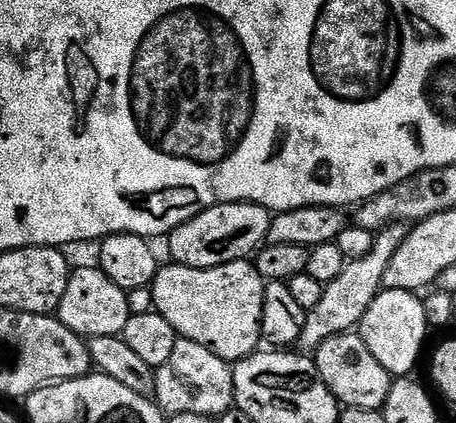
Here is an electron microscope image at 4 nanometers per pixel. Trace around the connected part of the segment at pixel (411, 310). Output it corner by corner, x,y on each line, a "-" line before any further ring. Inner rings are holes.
399,287
383,288
358,328
359,336
368,345
369,352
376,357
376,361
397,378
405,378
414,373
413,369
422,355
426,341
426,327
421,323
426,315
426,307
418,298
415,292

